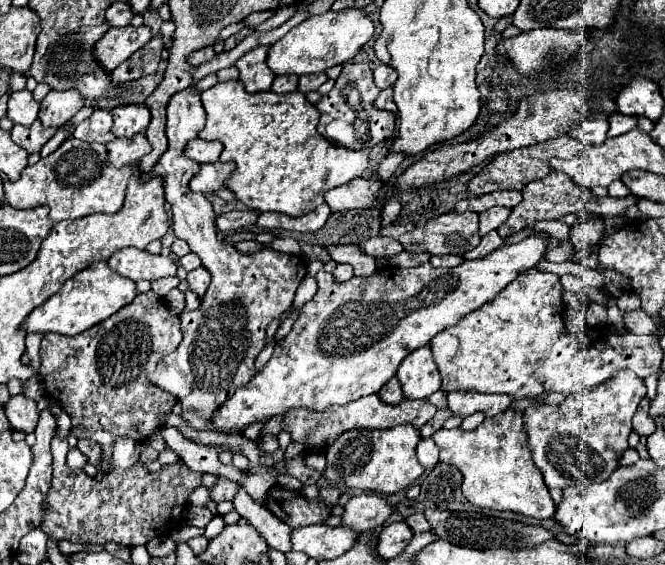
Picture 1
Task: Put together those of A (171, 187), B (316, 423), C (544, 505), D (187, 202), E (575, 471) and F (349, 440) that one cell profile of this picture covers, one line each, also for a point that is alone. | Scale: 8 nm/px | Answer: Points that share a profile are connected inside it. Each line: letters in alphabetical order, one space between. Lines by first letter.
A D
B
C
E
F

